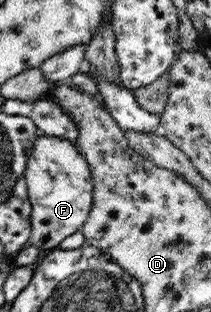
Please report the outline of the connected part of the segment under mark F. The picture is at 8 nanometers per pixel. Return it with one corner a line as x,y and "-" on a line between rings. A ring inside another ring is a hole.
40,133
30,155
25,171
28,197
32,203
32,236
29,244
38,246
46,253
59,248
63,240
75,234
87,222
95,200
92,171
75,141
60,136

